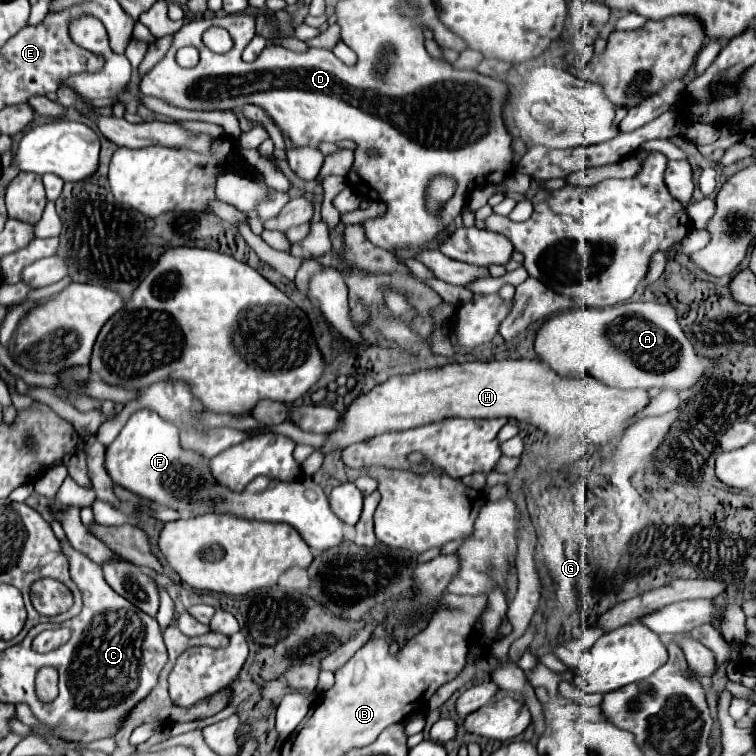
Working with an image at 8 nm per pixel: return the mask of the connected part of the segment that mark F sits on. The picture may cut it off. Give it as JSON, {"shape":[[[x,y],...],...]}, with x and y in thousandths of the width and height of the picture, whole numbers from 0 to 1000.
{"shape":[[[196,540],[177,545],[156,579],[143,590],[140,622],[153,643],[167,646],[201,667],[222,669],[235,680],[286,677],[323,688],[376,690],[392,698],[413,728],[442,725],[455,714],[455,690],[437,675],[434,656],[413,632],[402,630],[389,638],[373,638],[354,635],[354,630],[339,630],[323,651],[307,651],[286,638],[275,608],[270,608],[265,598],[243,595],[238,590],[233,563]]]}

